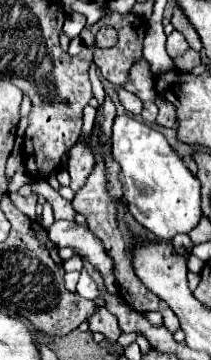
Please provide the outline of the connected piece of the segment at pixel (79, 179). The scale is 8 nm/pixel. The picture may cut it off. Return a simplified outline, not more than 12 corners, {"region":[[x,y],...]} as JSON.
{"region":[[88,140],[70,148],[70,188],[76,192],[86,184],[94,168]]}

